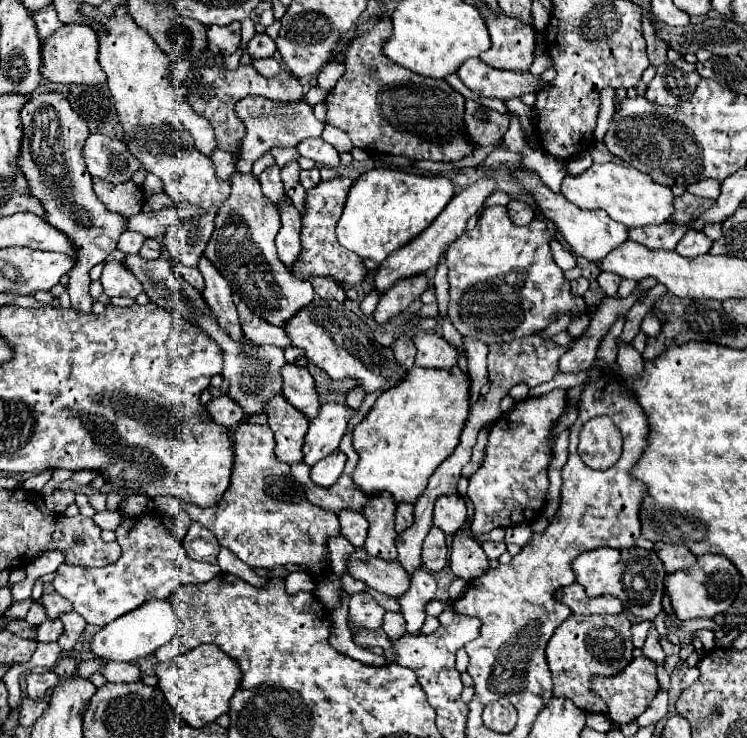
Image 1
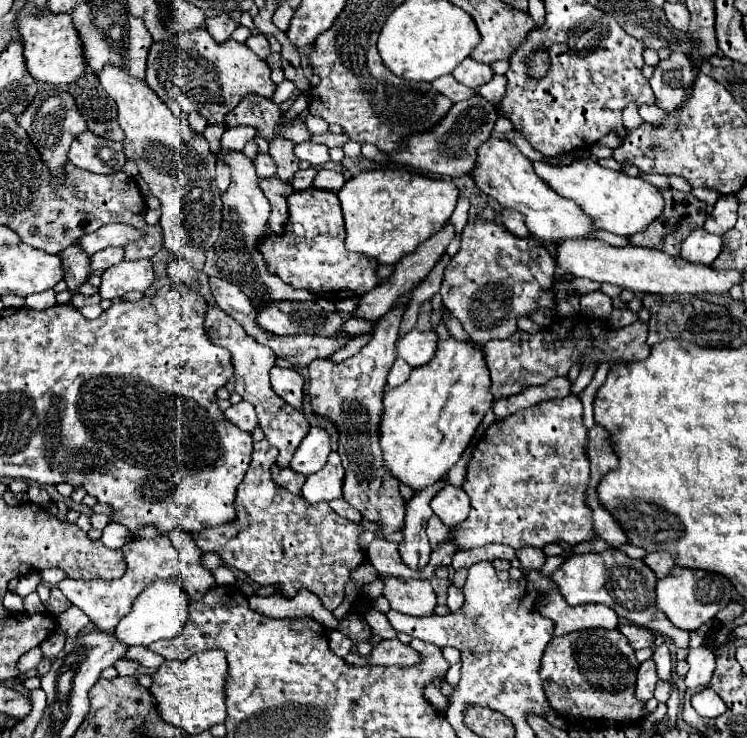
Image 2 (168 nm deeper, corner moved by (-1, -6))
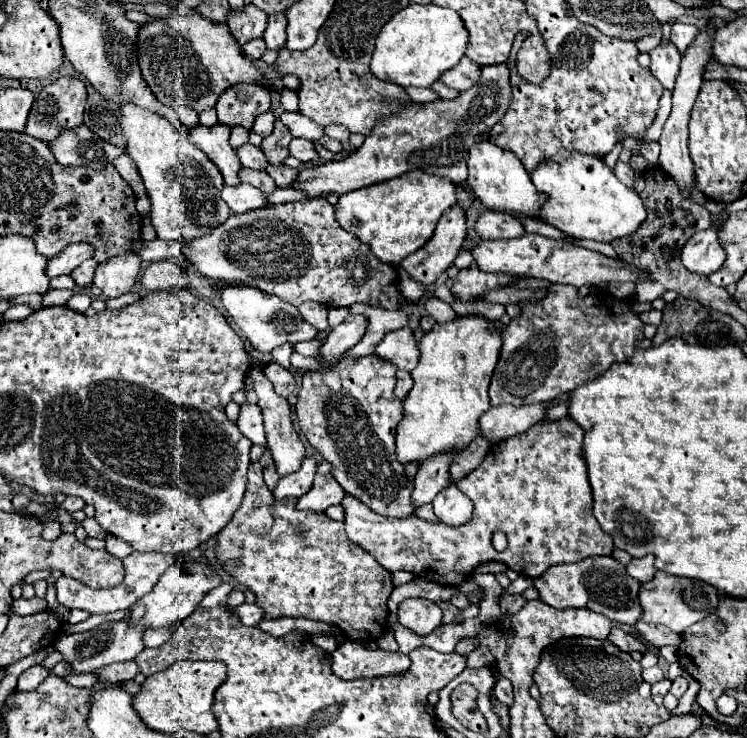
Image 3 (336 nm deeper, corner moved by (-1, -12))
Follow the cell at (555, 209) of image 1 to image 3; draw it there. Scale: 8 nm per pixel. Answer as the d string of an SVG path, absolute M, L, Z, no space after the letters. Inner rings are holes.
M482 142L476 144L474 148L470 148L470 156L468 156L468 180L466 180L472 188L472 194L490 210L498 210L498 212L516 212L520 216L528 216L528 218L536 218L534 212L538 212L538 208L542 208L542 192L538 192L530 180L530 174L526 172L526 168L522 168L522 162L512 154L506 152L504 148L498 148L490 142Z

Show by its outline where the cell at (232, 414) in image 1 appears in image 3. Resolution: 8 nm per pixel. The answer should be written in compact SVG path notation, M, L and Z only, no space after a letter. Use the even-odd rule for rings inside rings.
M242 404L242 406L240 406L238 420L236 420L236 426L240 428L240 432L242 432L252 444L266 444L262 414L258 412L256 406Z

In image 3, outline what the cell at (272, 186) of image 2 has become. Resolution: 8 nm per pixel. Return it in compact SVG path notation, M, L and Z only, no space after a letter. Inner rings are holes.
M242 168L242 170L240 170L240 180L242 180L244 184L250 184L250 186L262 190L264 194L272 194L274 190L278 190L278 186L274 184L274 180L272 180L266 172L262 172L262 170Z

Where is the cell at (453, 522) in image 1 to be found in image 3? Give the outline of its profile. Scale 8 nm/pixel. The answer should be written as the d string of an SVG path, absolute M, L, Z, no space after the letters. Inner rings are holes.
M450 484L436 496L432 506L438 520L448 526L462 526L472 516L472 500L462 494L454 484Z

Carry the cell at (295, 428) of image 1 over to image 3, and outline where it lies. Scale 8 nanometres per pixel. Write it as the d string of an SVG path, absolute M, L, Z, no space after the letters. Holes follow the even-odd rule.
M252 362L250 364L250 370L248 370L248 378L252 380L252 390L256 392L258 396L258 406L262 410L262 416L264 416L264 426L266 426L266 444L268 444L268 450L272 452L272 458L274 458L274 464L276 464L276 470L280 476L286 476L294 470L298 470L302 458L304 458L304 444L294 428L294 422L292 422L292 410L286 402L286 398L280 398L272 384L266 380L264 376L264 366L262 364L256 364Z

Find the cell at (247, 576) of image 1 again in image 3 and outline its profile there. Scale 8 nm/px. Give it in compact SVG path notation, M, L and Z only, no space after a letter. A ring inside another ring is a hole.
M242 604L242 606L232 608L232 610L242 620L242 624L246 624L246 626L256 626L264 618L262 608L258 608L256 604Z

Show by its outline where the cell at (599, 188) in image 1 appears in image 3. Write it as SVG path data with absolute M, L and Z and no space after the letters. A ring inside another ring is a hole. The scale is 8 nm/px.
M562 150L548 162L542 162L530 176L538 192L548 194L548 200L540 210L540 218L574 238L612 242L636 232L642 220L646 220L642 198L622 184L600 158Z

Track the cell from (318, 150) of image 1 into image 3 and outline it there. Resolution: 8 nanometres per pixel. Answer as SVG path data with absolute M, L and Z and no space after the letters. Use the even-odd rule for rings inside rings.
M294 138L288 148L290 148L290 156L298 158L300 162L314 162L320 158L314 144L310 140L304 140L304 138Z

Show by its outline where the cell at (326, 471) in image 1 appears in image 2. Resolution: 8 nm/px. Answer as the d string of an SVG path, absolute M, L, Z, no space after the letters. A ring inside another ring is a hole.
M336 452L328 456L328 462L322 470L310 474L302 486L302 496L308 504L316 502L330 502L334 498L342 498L342 478L344 468Z

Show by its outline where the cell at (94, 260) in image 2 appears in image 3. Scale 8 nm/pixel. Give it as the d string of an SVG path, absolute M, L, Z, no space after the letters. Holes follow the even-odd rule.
M90 258L90 260L82 262L82 264L70 274L70 276L74 278L74 282L76 282L78 288L86 288L86 286L92 284L92 278L94 278L94 272L96 272L98 264L100 264L100 262L96 262L94 258Z

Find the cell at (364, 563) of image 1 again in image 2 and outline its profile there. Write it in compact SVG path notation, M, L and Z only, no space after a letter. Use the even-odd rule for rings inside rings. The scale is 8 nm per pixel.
M386 578L384 580L384 598L390 606L408 616L430 616L434 614L436 600L430 582L426 580L402 580Z

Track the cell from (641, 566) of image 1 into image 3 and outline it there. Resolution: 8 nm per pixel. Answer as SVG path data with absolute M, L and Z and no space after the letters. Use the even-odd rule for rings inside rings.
M590 556L576 564L556 564L538 576L534 586L540 592L540 600L556 610L588 608L604 614L612 622L630 626L642 618L642 606L638 604L638 592L642 584L632 576L626 576L626 568L612 556Z

